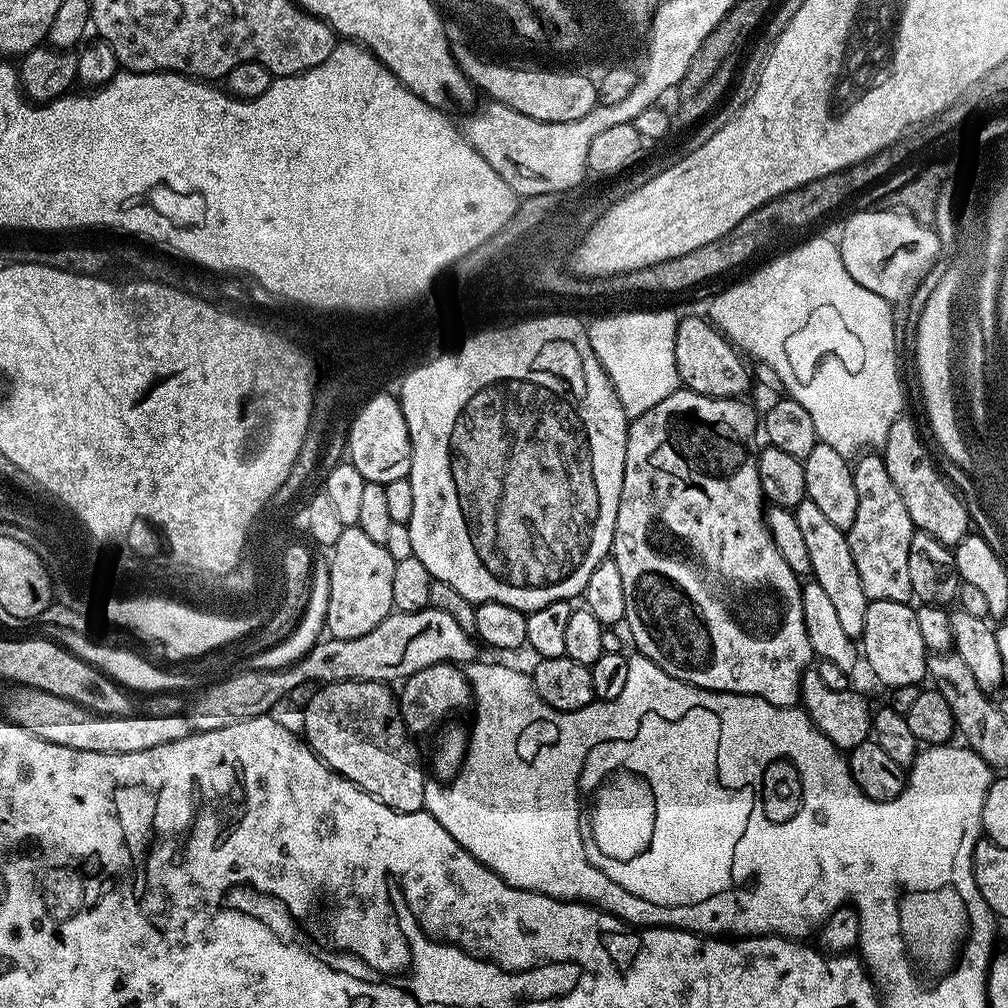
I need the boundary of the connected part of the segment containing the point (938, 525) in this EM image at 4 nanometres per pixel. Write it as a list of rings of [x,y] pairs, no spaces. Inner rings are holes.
[[[911,427],[904,428],[898,435],[889,436],[882,446],[884,465],[910,510],[913,525],[919,531],[930,534],[938,542],[955,546],[969,535],[970,519],[963,499],[954,491],[953,485],[934,467],[930,456],[920,456],[920,440]]]

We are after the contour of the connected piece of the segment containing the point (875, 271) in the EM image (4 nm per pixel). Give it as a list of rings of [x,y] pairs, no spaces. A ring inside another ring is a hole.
[[[881,207],[880,212],[856,212],[838,235],[840,257],[854,282],[874,290],[878,298],[903,301],[920,279],[941,259],[939,237],[933,227],[920,224],[904,210]]]

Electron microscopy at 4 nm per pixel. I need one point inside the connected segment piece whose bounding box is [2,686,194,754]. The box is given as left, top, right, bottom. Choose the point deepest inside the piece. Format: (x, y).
(56, 720)

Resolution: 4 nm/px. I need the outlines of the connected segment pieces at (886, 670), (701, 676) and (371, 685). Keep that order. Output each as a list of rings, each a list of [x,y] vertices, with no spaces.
[[[869,600],[864,619],[862,656],[868,659],[868,668],[888,687],[895,690],[902,686],[920,684],[928,675],[929,651],[918,631],[916,608],[911,603]]]
[[[681,387],[680,392],[676,390],[669,391],[666,398],[662,398],[662,402],[658,402],[658,406],[654,406],[650,410],[643,412],[641,416],[635,417],[628,426],[628,441],[626,442],[626,466],[624,467],[624,477],[622,478],[622,494],[618,502],[618,518],[614,526],[614,538],[612,539],[612,551],[610,558],[618,566],[618,574],[622,574],[622,590],[626,594],[626,614],[624,620],[628,624],[628,632],[632,635],[632,640],[636,643],[635,651],[639,655],[645,656],[653,660],[662,670],[666,670],[666,674],[670,674],[674,678],[678,678],[687,684],[693,684],[695,688],[705,688],[711,692],[733,692],[734,694],[742,694],[743,696],[757,696],[766,702],[770,702],[776,708],[794,708],[800,704],[800,680],[804,677],[808,664],[814,660],[814,653],[810,646],[810,634],[806,630],[806,622],[804,621],[804,597],[802,595],[802,580],[799,580],[797,569],[787,564],[786,558],[779,553],[778,546],[775,545],[774,538],[771,536],[771,530],[767,526],[765,520],[766,494],[762,490],[760,481],[762,477],[756,469],[756,456],[754,448],[752,452],[752,439],[755,438],[756,432],[758,436],[758,412],[751,408],[745,401],[740,398],[721,398],[718,396],[703,396],[697,392],[692,392],[689,388]]]
[[[378,680],[338,682],[317,687],[304,708],[302,736],[324,765],[334,769],[342,778],[354,782],[378,802],[390,806],[396,812],[419,812],[424,806],[426,768],[420,765],[420,756],[412,745],[413,737],[400,716],[397,697],[388,688],[391,687],[387,683]]]

